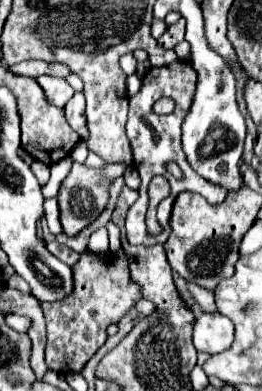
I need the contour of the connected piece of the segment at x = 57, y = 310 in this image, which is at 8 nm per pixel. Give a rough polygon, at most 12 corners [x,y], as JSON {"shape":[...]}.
{"shape":[[123,249],[73,265],[41,303],[45,363],[81,371],[141,299]]}

